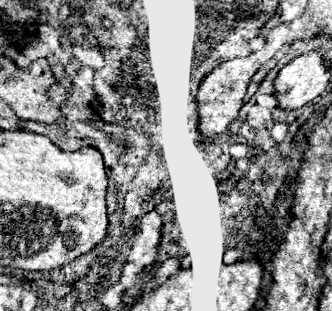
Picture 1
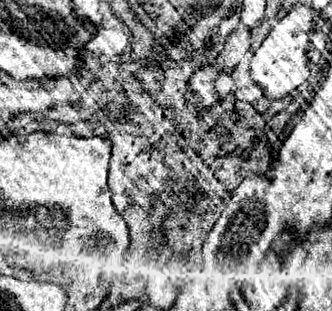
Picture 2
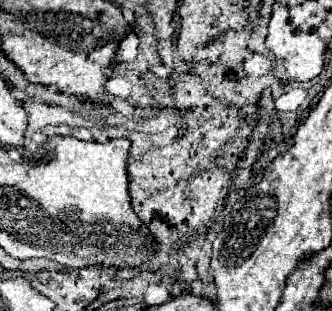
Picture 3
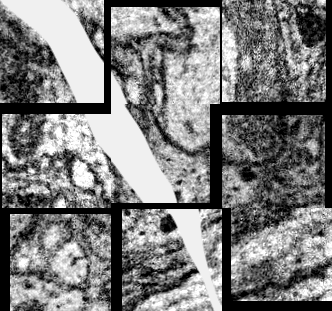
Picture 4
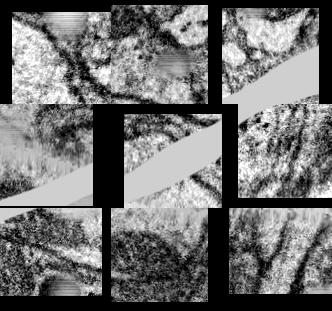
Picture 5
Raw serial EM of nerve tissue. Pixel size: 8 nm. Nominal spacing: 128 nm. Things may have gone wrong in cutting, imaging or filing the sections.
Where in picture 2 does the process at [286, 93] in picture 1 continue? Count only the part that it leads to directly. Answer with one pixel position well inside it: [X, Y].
[279, 65]

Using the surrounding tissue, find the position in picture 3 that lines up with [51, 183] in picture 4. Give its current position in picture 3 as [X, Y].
[172, 52]

